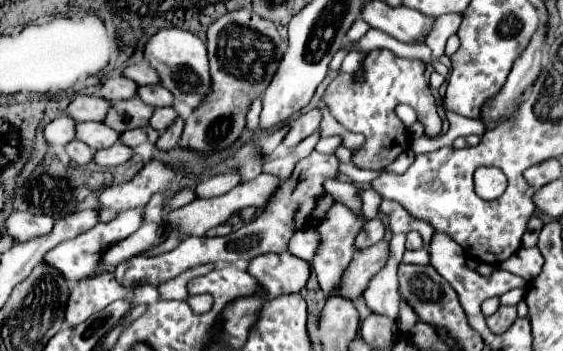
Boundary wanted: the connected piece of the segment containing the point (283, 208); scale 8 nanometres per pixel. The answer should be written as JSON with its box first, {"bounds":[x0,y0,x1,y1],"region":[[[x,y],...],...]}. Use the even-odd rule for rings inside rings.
{"bounds":[115,152,339,286],"region":[[[311,152],[311,156],[307,156],[305,160],[301,160],[295,166],[295,172],[291,174],[291,178],[287,178],[279,192],[269,200],[267,210],[263,210],[255,220],[243,224],[241,228],[233,230],[229,236],[223,238],[207,238],[207,236],[191,236],[187,240],[183,240],[175,250],[161,254],[161,256],[137,256],[131,258],[123,264],[117,266],[115,270],[115,278],[121,286],[139,286],[139,284],[153,284],[159,286],[179,274],[183,274],[185,270],[199,266],[199,264],[217,264],[217,262],[237,262],[237,260],[253,260],[259,254],[265,252],[285,252],[287,250],[287,242],[291,240],[291,236],[305,224],[309,212],[313,210],[313,206],[317,204],[317,198],[323,196],[325,190],[321,190],[321,182],[325,182],[325,176],[333,176],[337,178],[337,166],[339,160],[335,158],[335,154],[319,154],[319,152]]]}

